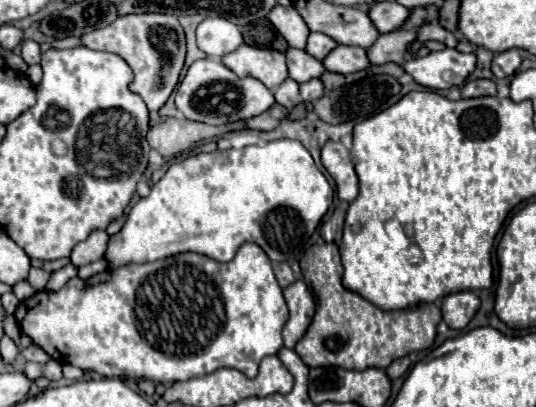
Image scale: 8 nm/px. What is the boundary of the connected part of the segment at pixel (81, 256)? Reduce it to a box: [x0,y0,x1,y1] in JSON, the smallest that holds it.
[70,230,108,266]

